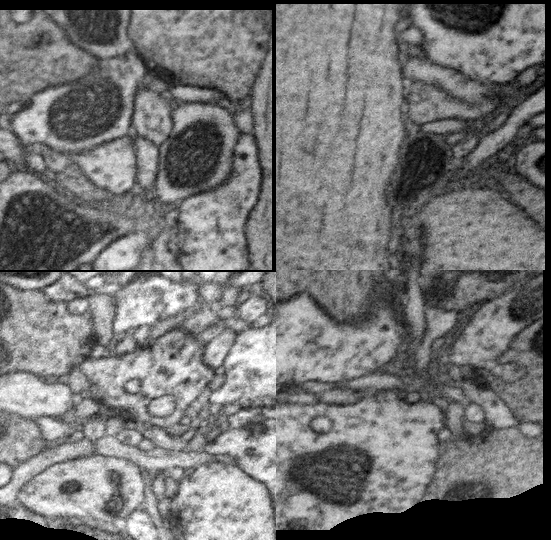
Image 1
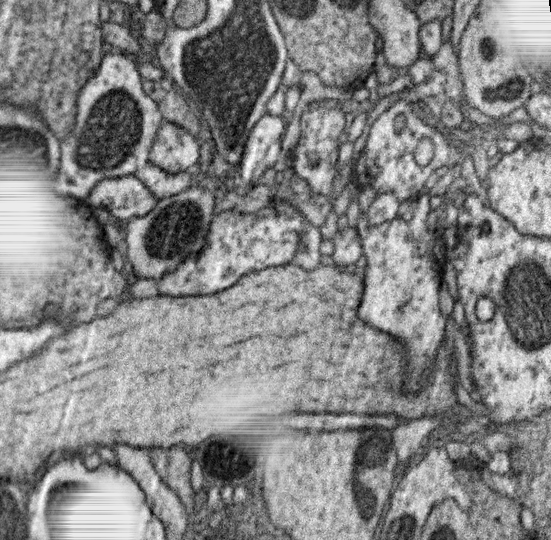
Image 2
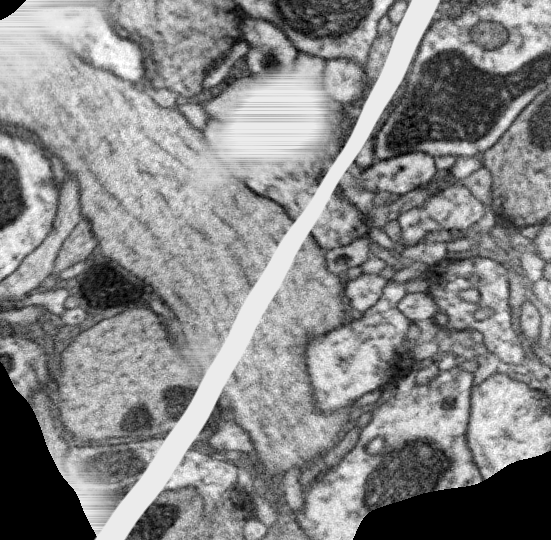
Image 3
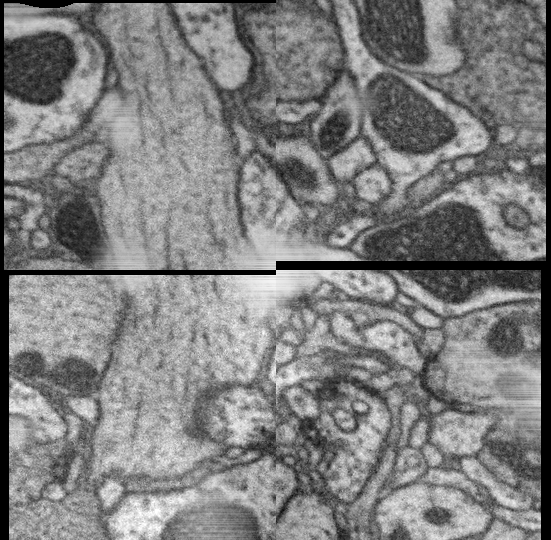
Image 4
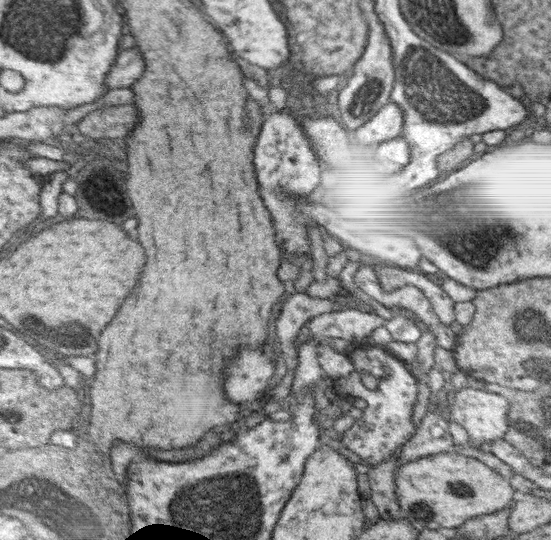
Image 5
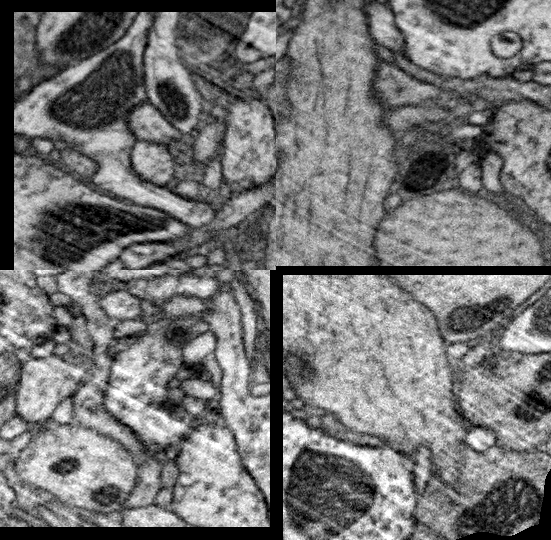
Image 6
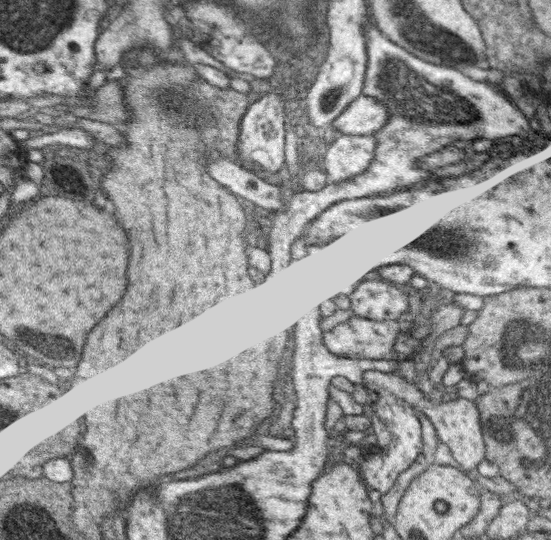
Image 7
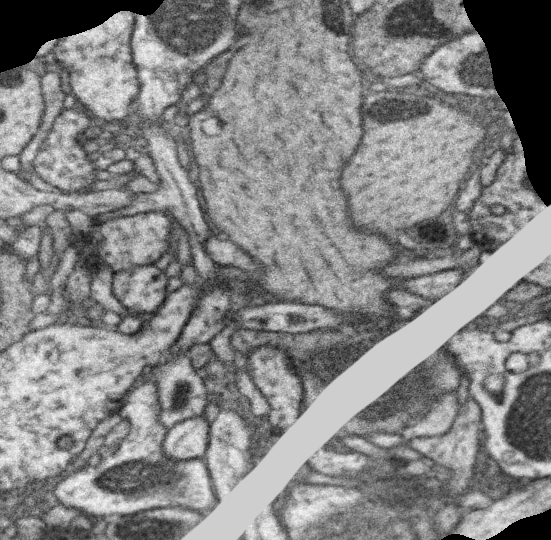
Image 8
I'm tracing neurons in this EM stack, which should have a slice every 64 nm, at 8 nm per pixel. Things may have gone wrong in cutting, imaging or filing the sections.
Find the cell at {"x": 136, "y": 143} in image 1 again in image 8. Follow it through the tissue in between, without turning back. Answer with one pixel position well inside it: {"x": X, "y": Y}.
{"x": 187, "y": 439}

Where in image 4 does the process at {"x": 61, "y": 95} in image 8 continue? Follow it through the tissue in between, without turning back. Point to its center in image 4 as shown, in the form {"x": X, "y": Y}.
{"x": 409, "y": 468}

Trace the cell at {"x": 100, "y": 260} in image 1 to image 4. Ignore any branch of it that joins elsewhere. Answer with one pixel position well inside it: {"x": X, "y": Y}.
{"x": 379, "y": 288}

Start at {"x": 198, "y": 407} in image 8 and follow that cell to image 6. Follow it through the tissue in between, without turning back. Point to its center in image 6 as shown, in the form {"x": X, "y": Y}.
{"x": 150, "y": 162}

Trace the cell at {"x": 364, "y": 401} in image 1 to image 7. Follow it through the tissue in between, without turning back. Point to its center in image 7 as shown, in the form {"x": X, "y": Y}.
{"x": 207, "y": 534}

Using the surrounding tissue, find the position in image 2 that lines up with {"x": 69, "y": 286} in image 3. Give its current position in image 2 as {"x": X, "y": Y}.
{"x": 208, "y": 488}

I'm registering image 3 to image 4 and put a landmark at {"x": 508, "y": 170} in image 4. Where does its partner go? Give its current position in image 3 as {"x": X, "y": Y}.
{"x": 453, "y": 3}

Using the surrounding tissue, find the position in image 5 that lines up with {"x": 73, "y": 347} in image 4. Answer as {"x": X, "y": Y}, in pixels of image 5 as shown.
{"x": 78, "y": 307}

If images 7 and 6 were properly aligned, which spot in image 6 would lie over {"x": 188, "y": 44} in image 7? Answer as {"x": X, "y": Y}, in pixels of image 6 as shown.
{"x": 305, "y": 9}

